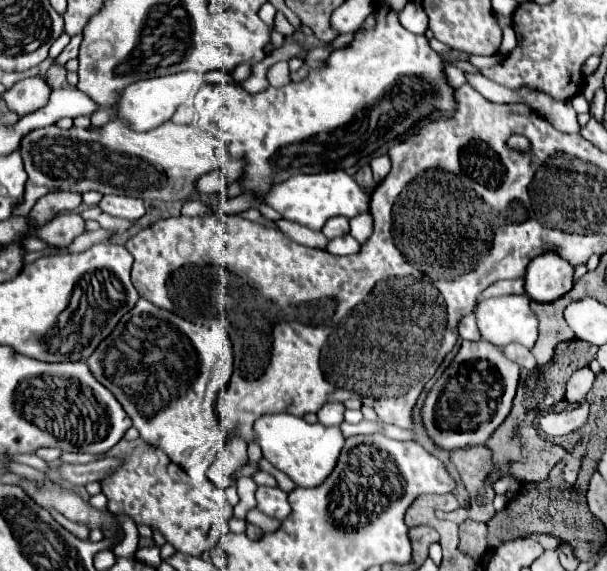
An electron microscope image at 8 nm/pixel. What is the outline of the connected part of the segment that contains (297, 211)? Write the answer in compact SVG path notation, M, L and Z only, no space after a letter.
M327 171L315 175L293 175L287 181L273 183L271 189L265 193L263 201L273 207L283 219L309 227L313 231L321 231L325 221L335 215L355 217L359 213L369 211L369 195L355 183L351 175L345 171Z

